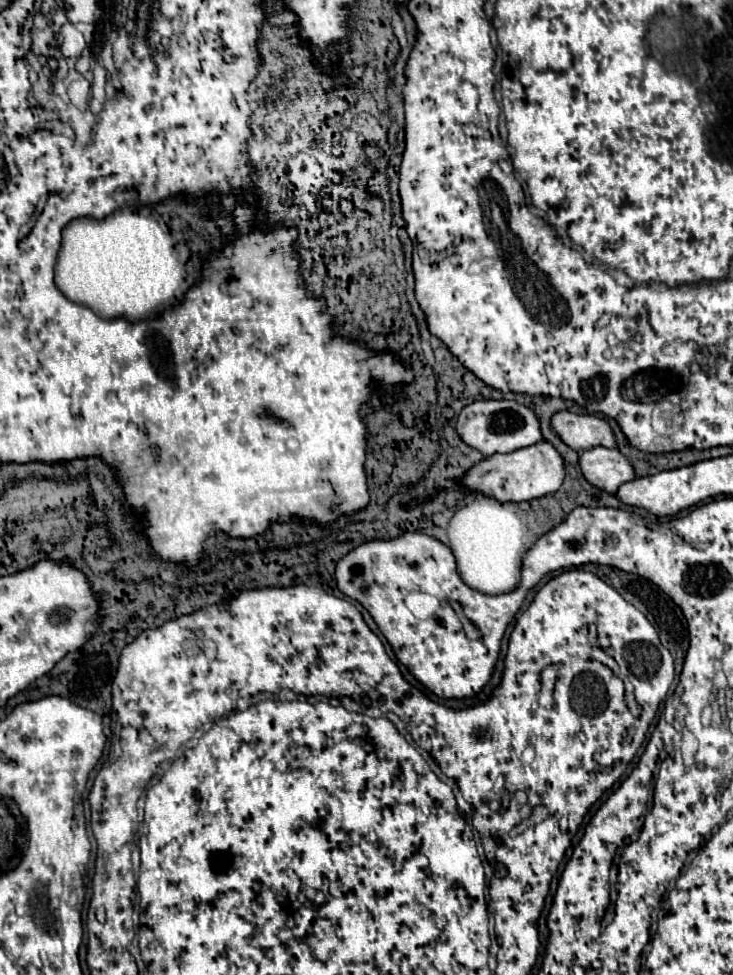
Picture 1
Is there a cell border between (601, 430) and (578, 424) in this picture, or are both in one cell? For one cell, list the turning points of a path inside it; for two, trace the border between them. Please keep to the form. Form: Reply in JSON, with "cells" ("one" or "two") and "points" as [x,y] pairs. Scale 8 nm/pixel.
{"cells":"one","points":[[592,421]]}

